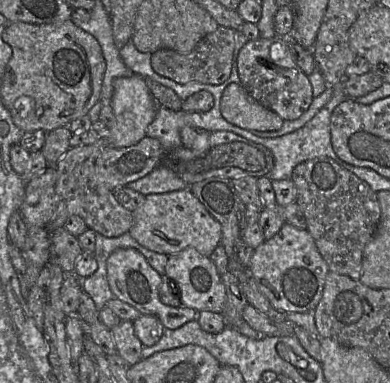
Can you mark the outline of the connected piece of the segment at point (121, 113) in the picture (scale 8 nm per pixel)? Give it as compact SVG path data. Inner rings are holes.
M137 74L115 79L111 106L114 113L114 125L108 130L107 140L109 146L114 148L129 147L144 138L159 107L147 86L146 79Z

